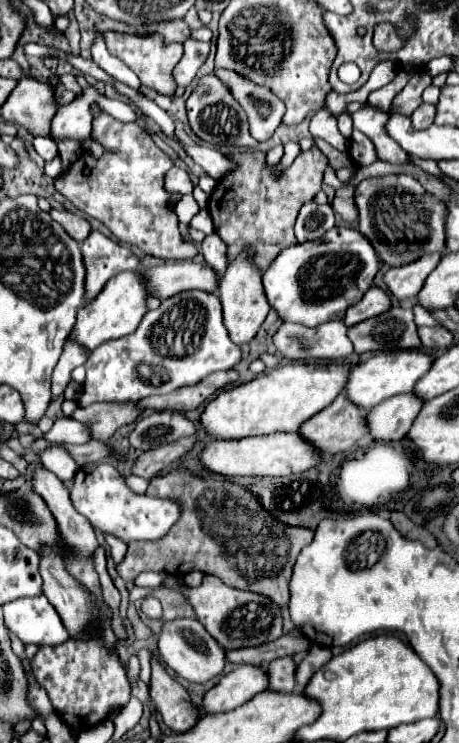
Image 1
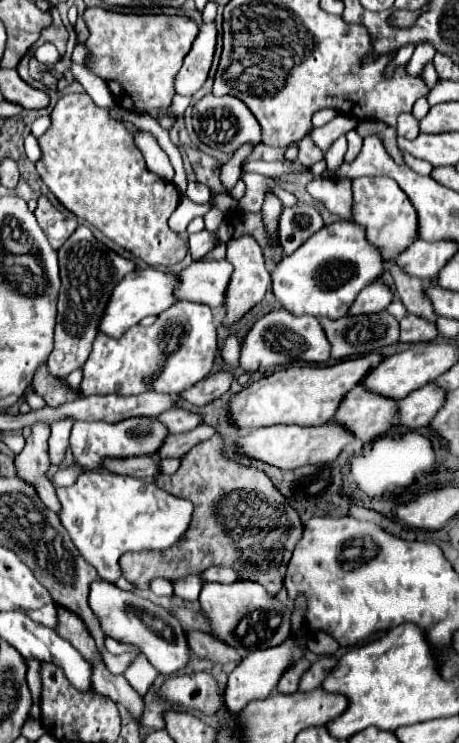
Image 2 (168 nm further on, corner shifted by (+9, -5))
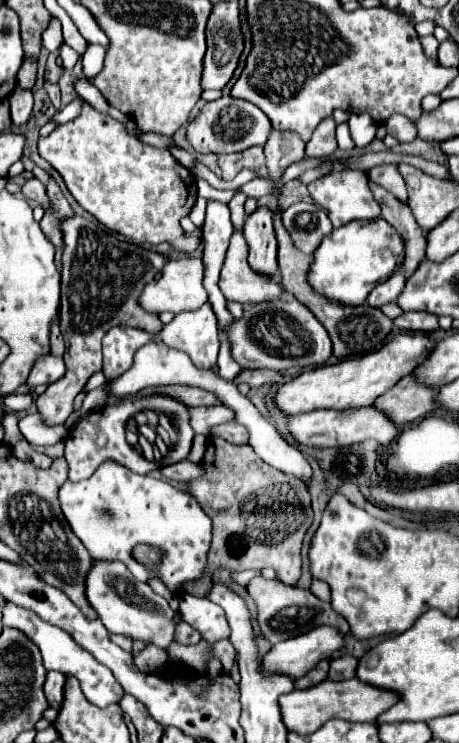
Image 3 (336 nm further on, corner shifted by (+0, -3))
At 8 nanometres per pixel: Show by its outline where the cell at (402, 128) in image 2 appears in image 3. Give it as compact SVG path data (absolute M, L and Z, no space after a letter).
M395 115L395 117L389 117L385 125L387 125L387 133L391 133L401 143L409 143L409 141L417 139L417 125L409 117Z

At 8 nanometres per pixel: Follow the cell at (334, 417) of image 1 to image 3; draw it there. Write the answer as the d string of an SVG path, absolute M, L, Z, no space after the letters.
M403 377L391 389L375 399L375 409L387 415L399 429L435 411L435 389L413 383L413 377Z

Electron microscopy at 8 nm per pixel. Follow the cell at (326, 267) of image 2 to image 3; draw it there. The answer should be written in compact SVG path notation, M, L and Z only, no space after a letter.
M381 217L375 221L351 221L339 229L333 229L333 233L323 237L321 245L313 253L313 263L309 265L307 283L329 301L355 307L355 305L363 305L371 289L381 281L387 281L387 277L391 277L395 267L399 269L401 263L403 263L403 241L399 233L395 233L395 229L387 225L387 221L383 221Z

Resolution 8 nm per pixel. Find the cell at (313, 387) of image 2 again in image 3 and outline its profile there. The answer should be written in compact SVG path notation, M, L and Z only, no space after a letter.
M397 335L389 343L383 345L381 351L375 351L365 357L357 359L345 359L335 365L321 365L313 367L309 371L303 371L295 379L283 383L279 391L273 397L273 403L279 411L283 411L287 417L309 413L315 409L357 409L357 407L369 407L373 405L375 397L383 395L389 385L395 385L401 377L409 375L415 365L423 363L423 357L433 349L435 341L425 335Z

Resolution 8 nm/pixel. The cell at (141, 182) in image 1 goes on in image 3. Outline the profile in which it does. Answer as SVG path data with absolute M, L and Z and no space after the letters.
M87 101L83 103L79 117L59 125L55 131L51 131L51 135L39 139L39 155L59 171L75 201L107 229L121 233L135 243L171 243L171 247L181 253L193 253L199 247L201 241L185 237L185 231L179 225L179 219L187 217L195 205L195 177L183 165L179 165L167 149L157 149L131 137L119 121L95 111Z

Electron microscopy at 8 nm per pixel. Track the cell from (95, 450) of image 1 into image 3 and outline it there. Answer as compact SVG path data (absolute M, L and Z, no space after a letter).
M179 461L175 465L167 465L167 467L161 467L159 469L163 477L167 479L173 479L173 481L181 481L181 483L189 483L191 479L197 479L203 471L199 469L197 463L191 463L191 461Z

